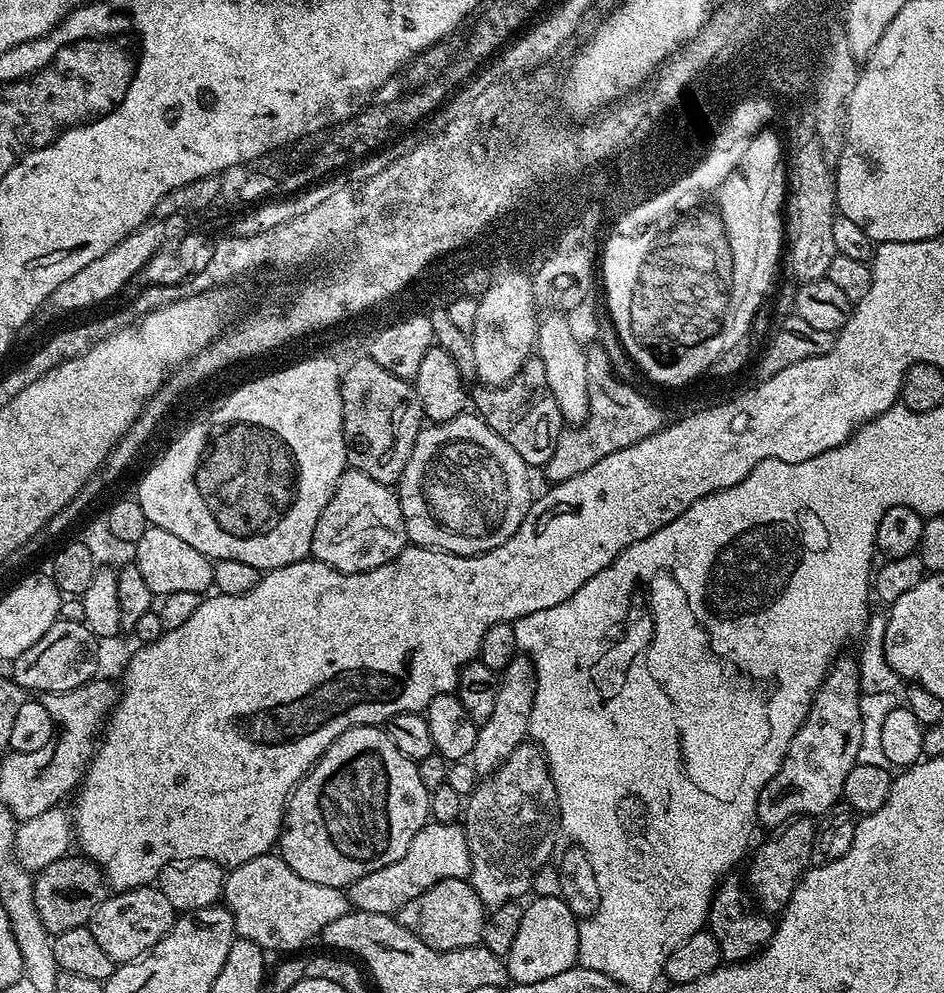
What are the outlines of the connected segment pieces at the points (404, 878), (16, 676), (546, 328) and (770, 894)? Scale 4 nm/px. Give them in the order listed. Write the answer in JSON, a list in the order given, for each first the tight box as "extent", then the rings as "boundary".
[{"extent":[346,823,472,916],"boundary":[[[459,823],[425,824],[418,834],[414,834],[414,842],[410,842],[410,850],[398,858],[398,862],[390,862],[390,866],[382,866],[382,870],[374,870],[374,874],[366,874],[366,878],[358,878],[348,885],[346,895],[349,905],[358,912],[373,912],[391,916],[399,913],[400,907],[410,898],[418,898],[430,886],[443,880],[468,880],[472,875],[470,850],[466,842],[466,834]]]},{"extent":[10,619,100,694],"boundary":[[[58,619],[46,634],[42,634],[42,638],[38,638],[38,642],[34,642],[34,646],[30,646],[30,650],[26,650],[26,654],[11,661],[10,679],[28,694],[74,690],[97,675],[100,652],[96,644],[97,636],[84,623]]]},{"extent":[535,315,590,425],"boundary":[[[567,315],[548,316],[539,321],[536,329],[535,355],[546,366],[546,382],[550,385],[550,394],[554,394],[554,402],[558,402],[558,410],[562,414],[565,425],[581,424],[590,410],[590,394],[586,378],[586,358],[588,353],[585,345],[574,338],[570,331]]]},{"extent":[746,816,816,914],"boundary":[[[798,816],[788,821],[775,833],[776,836],[769,844],[764,844],[756,853],[751,853],[748,864],[748,880],[746,888],[754,897],[755,903],[765,913],[779,914],[788,905],[788,899],[796,884],[802,879],[813,863],[812,847],[814,846],[814,834],[816,833],[816,820],[810,816]]]}]

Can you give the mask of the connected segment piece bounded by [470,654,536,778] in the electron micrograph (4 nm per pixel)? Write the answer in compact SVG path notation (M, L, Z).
M517 654L510 666L506 666L504 671L499 673L499 678L500 685L494 701L494 710L490 718L486 718L486 722L477 727L474 750L470 757L470 763L480 778L495 772L500 763L510 758L510 754L514 754L519 744L525 743L530 726L530 714L534 710L536 671L527 656Z

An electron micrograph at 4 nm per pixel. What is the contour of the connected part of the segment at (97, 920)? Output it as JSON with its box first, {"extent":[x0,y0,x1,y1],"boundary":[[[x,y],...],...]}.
{"extent":[90,887,177,965],"boundary":[[[159,887],[130,888],[105,898],[94,910],[90,927],[98,946],[102,946],[102,950],[106,950],[106,954],[110,954],[110,958],[116,961],[117,965],[122,965],[146,956],[172,929],[177,915],[176,909],[170,906],[166,894],[162,894]]]}

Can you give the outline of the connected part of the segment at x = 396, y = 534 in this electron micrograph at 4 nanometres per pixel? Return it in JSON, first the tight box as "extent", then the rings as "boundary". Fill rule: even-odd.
{"extent":[311,470,408,572],"boundary":[[[346,470],[340,476],[330,502],[326,502],[326,510],[322,510],[322,518],[318,518],[318,526],[314,526],[311,559],[320,560],[339,572],[365,572],[393,560],[408,543],[399,495],[389,485],[374,482],[370,474]]]}

